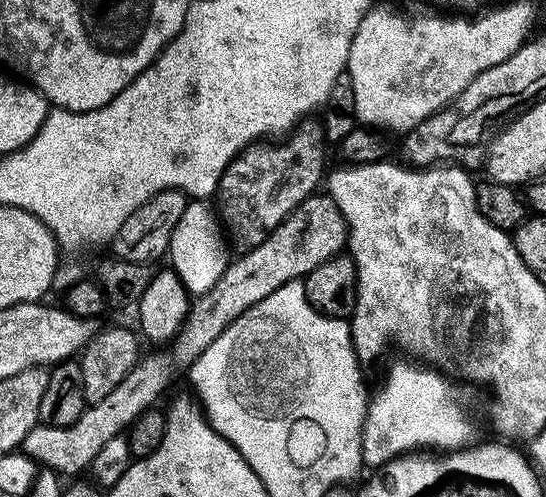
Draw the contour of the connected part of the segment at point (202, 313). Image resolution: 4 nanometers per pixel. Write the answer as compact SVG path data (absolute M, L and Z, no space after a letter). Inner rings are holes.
M315 193L292 212L256 249L241 252L233 261L226 264L224 273L203 294L190 304L182 327L161 349L154 349L151 355L143 354L138 363L104 397L104 401L89 404L82 415L67 427L39 425L24 437L21 450L43 468L58 472L59 476L78 477L100 453L100 449L112 437L123 434L166 391L166 385L177 371L189 372L200 353L208 347L232 323L252 305L264 301L276 289L286 283L305 280L316 265L324 265L332 256L339 254L347 246L346 222L332 197L328 193Z

